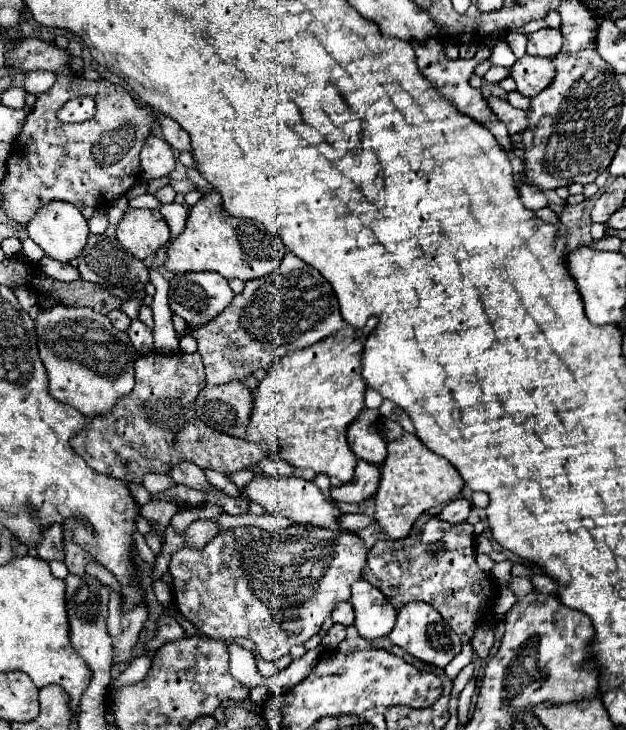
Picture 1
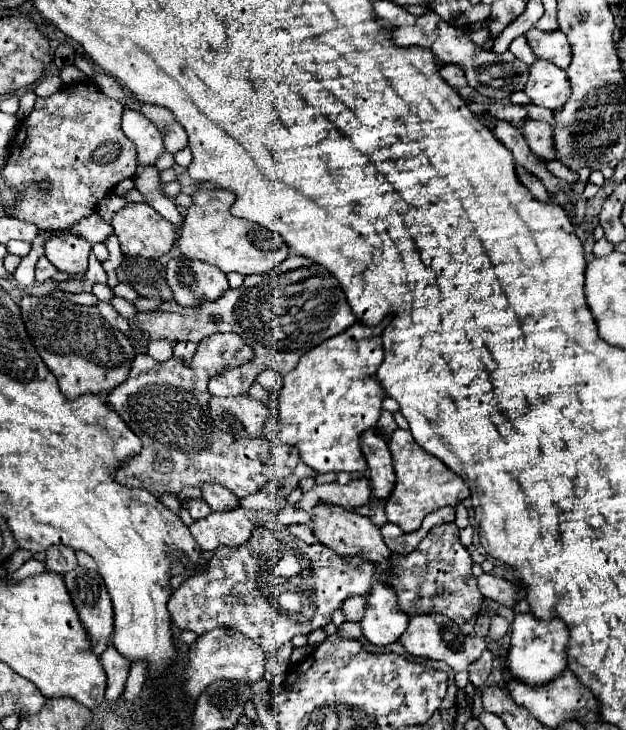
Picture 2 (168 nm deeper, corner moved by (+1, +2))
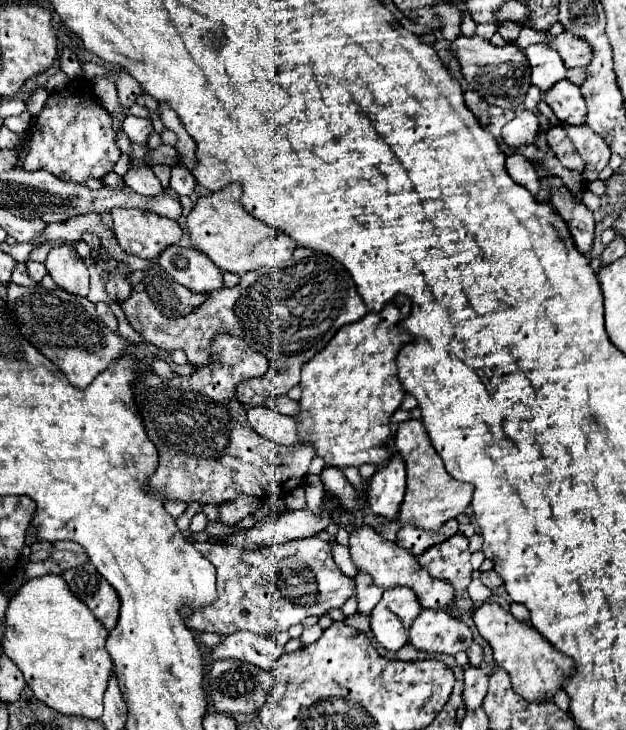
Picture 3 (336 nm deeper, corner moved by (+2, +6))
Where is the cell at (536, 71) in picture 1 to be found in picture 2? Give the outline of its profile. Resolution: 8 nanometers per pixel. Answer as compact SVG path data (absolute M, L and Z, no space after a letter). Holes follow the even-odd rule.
M538 60L530 66L530 78L524 92L536 106L558 110L570 98L570 82L564 70L546 60Z

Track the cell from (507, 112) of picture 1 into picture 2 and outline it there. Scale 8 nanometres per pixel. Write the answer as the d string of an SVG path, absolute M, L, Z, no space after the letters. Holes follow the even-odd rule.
M526 120L522 132L534 154L538 154L544 160L554 160L554 146L552 146L554 128L550 124L538 120Z

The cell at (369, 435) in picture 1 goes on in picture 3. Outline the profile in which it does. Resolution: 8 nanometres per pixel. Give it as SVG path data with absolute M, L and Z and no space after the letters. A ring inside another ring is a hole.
M393 454L387 460L387 464L369 478L367 502L375 514L395 520L403 494L405 494L405 462Z

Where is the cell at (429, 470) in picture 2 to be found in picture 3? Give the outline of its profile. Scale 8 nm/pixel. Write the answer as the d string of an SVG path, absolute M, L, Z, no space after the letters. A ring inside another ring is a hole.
M405 420L399 424L395 434L395 448L407 466L407 490L399 508L401 524L413 524L417 528L435 530L445 520L465 512L471 502L473 486L467 482L457 482L453 476L447 474L443 460L435 452L421 420Z

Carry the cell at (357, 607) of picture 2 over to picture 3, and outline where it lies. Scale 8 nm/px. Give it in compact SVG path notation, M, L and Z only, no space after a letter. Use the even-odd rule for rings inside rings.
M359 572L359 574L355 576L355 580L357 580L357 594L355 594L355 598L357 598L359 612L361 612L361 614L369 614L369 612L375 608L375 604L381 600L383 588L377 588L377 586L369 580L369 576L365 576L363 572Z

